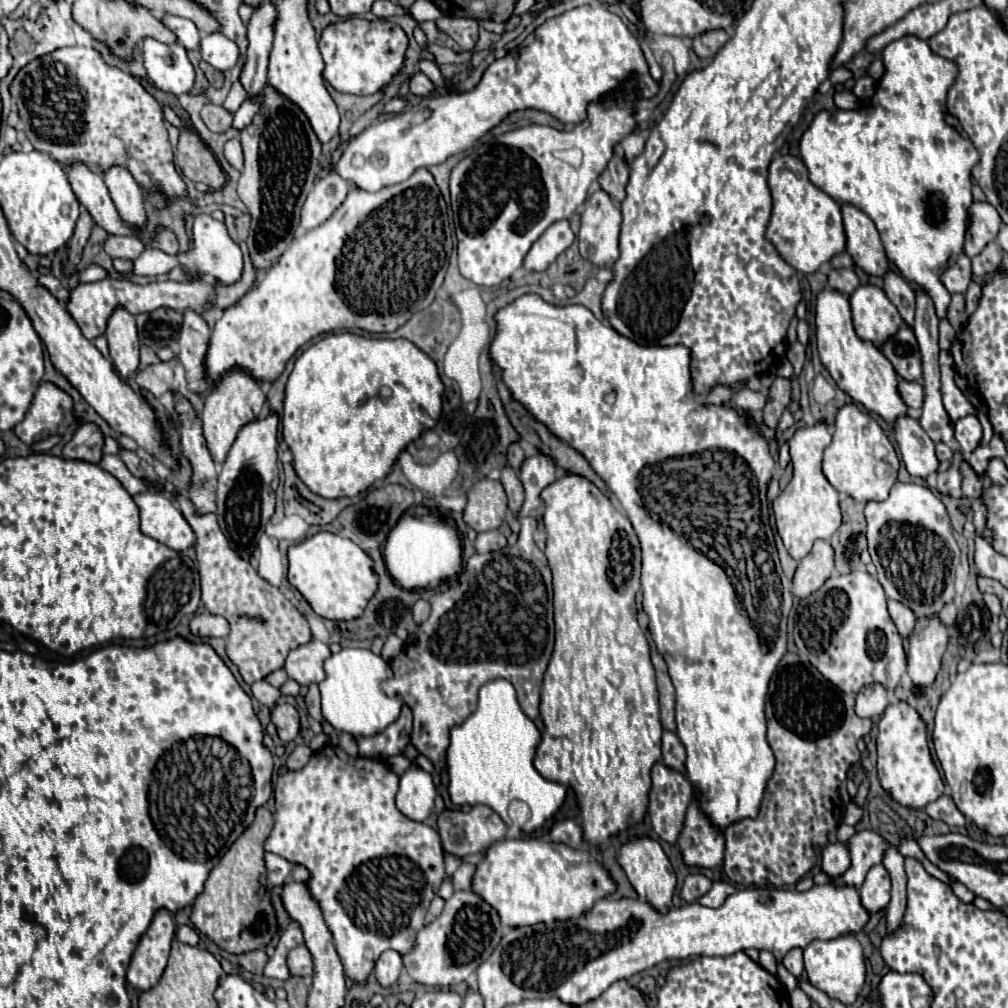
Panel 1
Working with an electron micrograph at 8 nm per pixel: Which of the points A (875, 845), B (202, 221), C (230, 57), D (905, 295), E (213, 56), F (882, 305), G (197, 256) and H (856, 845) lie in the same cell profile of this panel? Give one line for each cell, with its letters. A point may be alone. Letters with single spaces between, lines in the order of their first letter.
A H
B G
C E
D
F

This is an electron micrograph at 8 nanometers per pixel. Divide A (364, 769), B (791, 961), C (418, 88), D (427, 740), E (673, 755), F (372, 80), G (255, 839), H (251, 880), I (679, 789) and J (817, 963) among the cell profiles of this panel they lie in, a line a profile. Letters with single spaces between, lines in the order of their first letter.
A
B
C
D
E
F
G H
I
J

